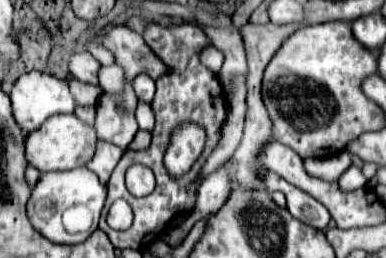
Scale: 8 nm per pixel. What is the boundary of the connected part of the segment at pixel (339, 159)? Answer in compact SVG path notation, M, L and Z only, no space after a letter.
M342 150L340 154L328 158L308 158L304 160L304 168L310 176L316 176L326 182L336 182L350 168L350 154Z

